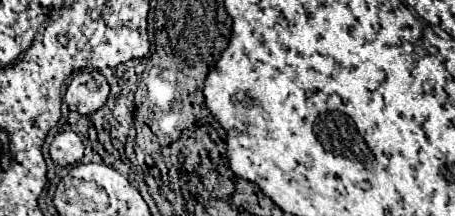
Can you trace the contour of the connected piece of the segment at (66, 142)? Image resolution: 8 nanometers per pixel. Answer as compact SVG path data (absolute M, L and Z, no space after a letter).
M63 131L63 133L57 133L53 143L51 143L51 159L61 165L61 167L67 167L67 165L73 165L77 161L81 161L83 157L83 143L81 139L73 133L73 131Z

